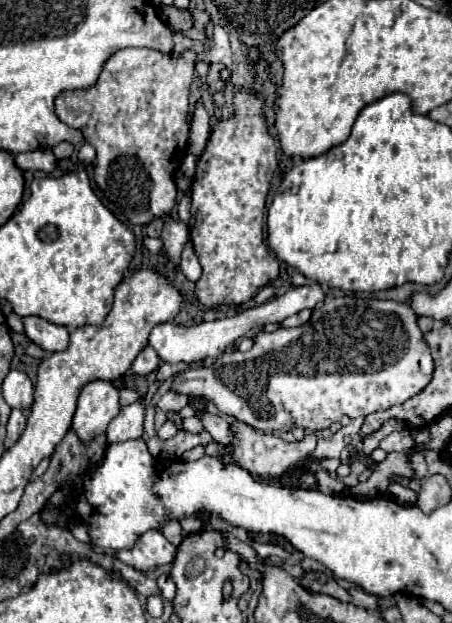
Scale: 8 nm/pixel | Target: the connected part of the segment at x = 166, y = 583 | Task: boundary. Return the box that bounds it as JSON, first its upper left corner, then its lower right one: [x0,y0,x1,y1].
[157,574,175,602]

